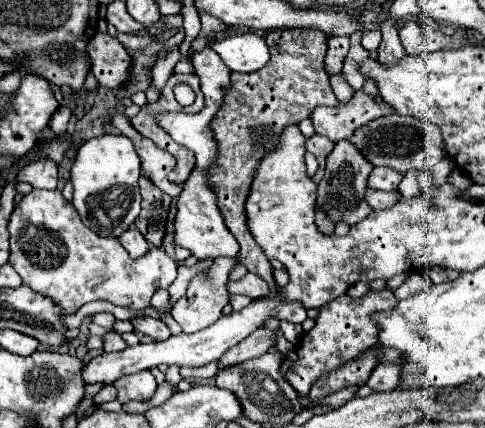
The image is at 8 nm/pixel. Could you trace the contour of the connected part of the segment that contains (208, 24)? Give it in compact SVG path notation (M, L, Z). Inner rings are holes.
M204 12L198 13L201 18L202 28L197 38L195 38L191 44L191 52L203 50L203 48L208 46L209 42L216 37L217 33L227 28L222 21L212 15Z

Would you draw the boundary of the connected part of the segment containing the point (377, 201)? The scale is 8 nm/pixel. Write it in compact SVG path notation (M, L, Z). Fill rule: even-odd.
M367 190L367 202L373 210L385 210L391 208L393 204L397 204L397 200L401 200L401 192L399 190L391 190L391 192L383 192L383 190Z

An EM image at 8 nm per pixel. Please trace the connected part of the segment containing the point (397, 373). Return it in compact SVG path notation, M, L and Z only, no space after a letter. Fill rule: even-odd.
M377 364L373 374L367 380L367 386L375 392L389 392L401 384L401 368L395 364Z

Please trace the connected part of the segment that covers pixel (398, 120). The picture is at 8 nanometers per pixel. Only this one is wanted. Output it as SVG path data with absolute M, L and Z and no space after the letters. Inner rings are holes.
M389 114L379 117L365 124L363 128L357 128L347 140L360 150L373 166L389 166L401 174L405 174L407 170L431 170L443 158L443 152L439 148L443 142L441 130L413 116ZM371 146L375 146L375 150L371 150Z

